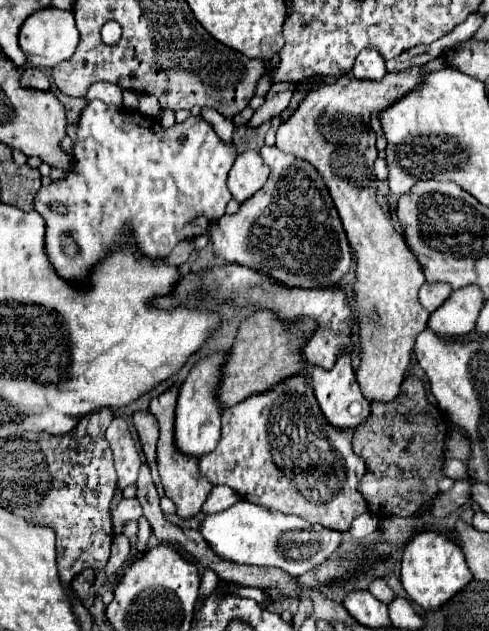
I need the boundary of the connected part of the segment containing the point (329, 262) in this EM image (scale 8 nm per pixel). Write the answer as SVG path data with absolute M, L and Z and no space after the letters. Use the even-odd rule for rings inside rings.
M262 146L264 162L270 166L268 182L232 216L210 224L208 234L214 254L230 264L262 270L288 288L328 288L340 284L348 274L352 256L346 232L316 168L274 146Z

